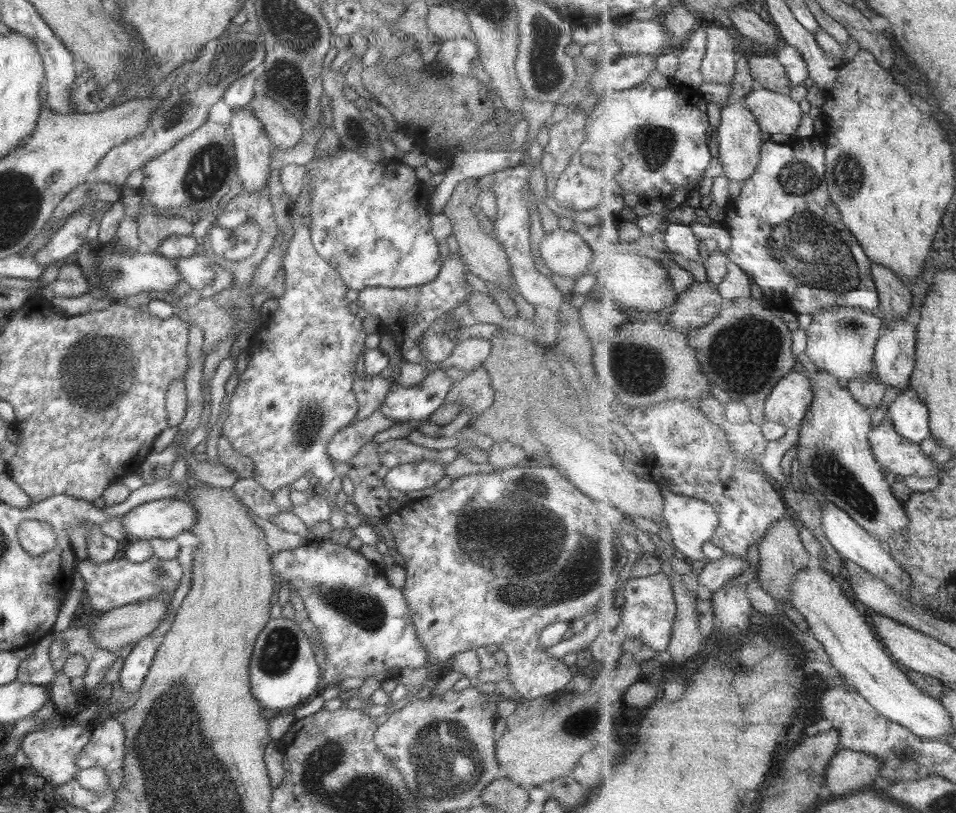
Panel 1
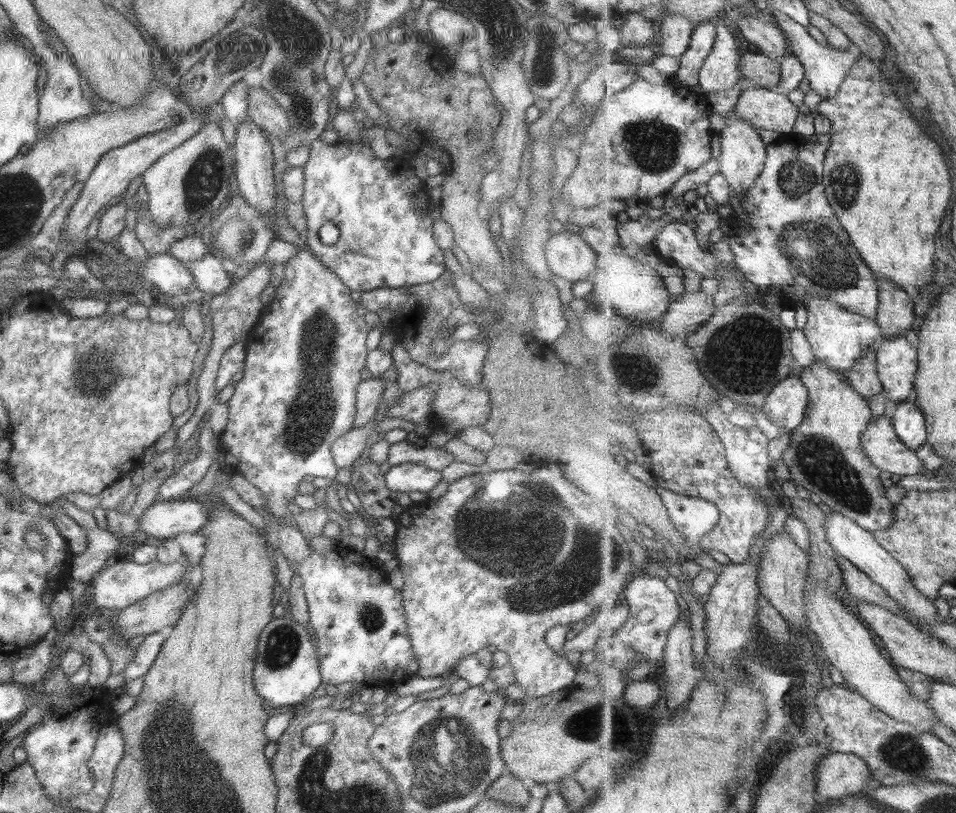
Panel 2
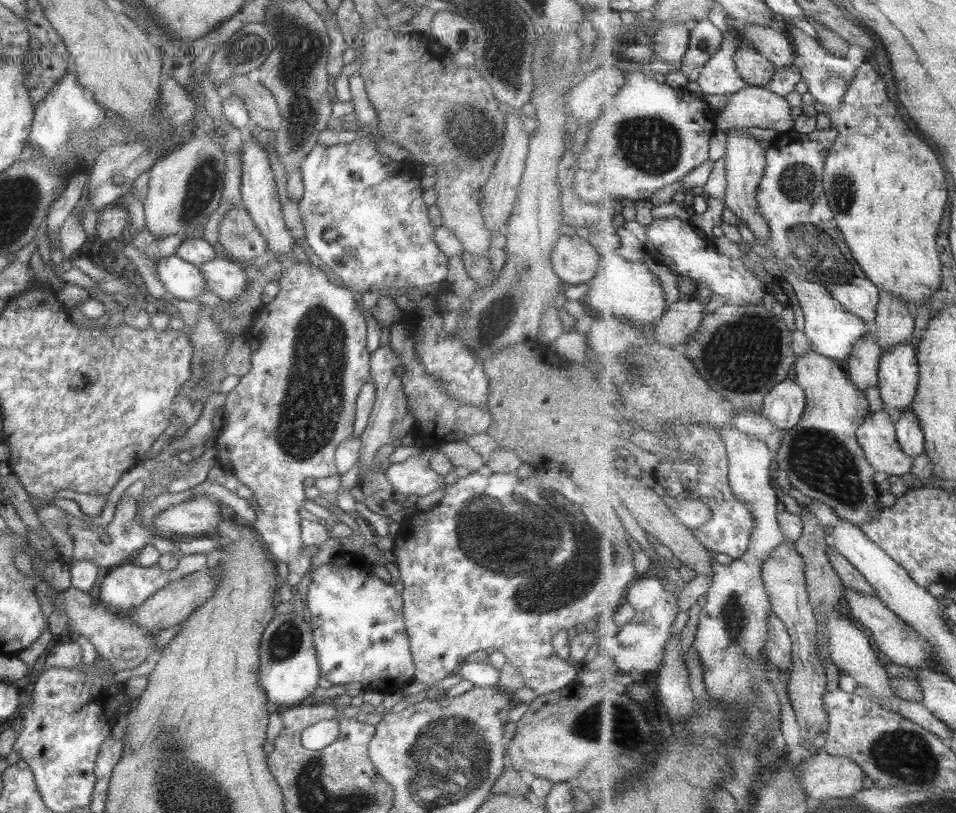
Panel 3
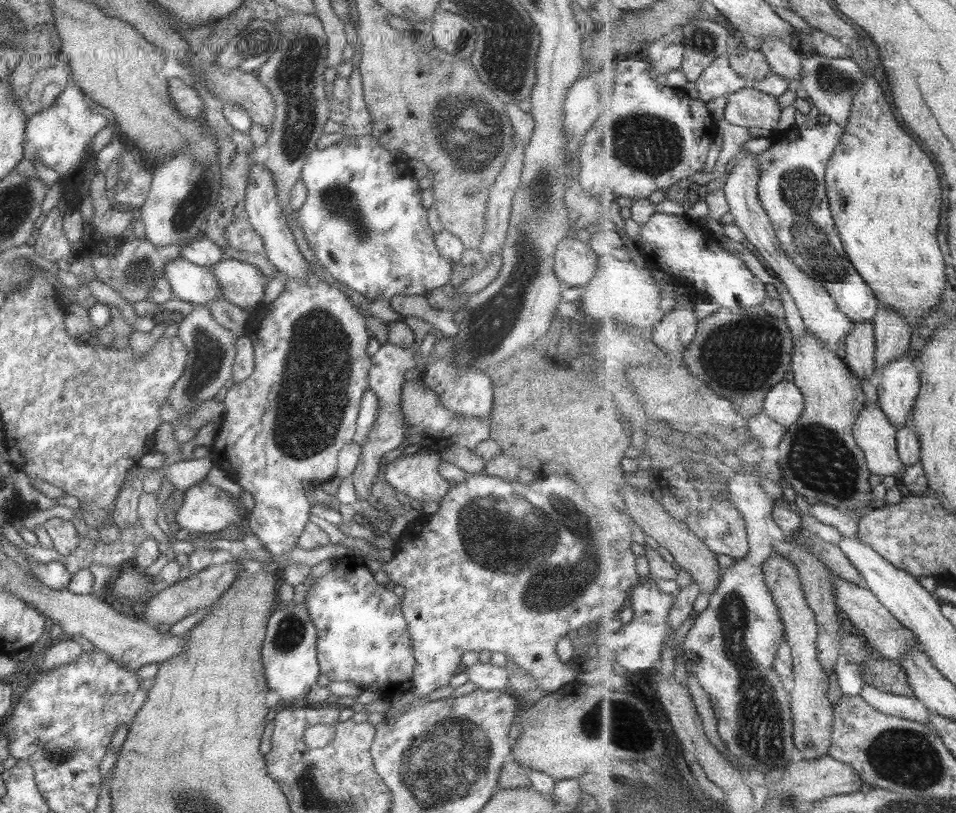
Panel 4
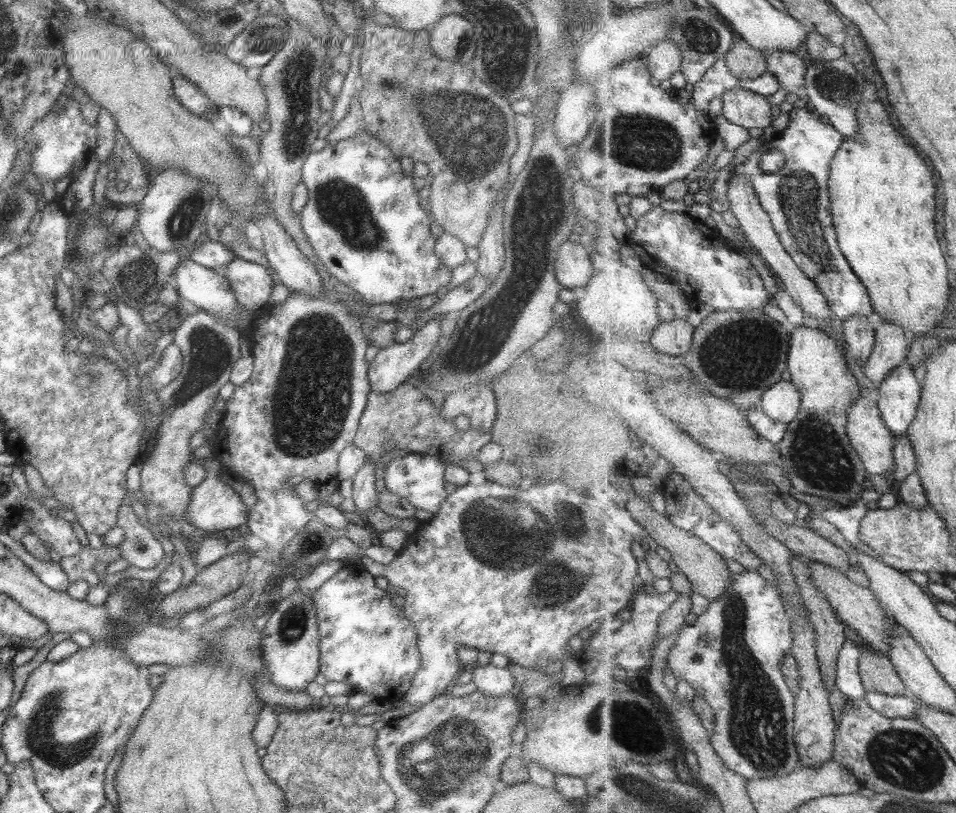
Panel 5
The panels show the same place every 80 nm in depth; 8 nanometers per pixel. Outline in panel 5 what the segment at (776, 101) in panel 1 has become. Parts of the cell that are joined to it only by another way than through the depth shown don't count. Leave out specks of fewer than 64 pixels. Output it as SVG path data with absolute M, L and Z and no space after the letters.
M744 88L731 89L722 94L722 115L743 128L771 126L771 104L762 94Z

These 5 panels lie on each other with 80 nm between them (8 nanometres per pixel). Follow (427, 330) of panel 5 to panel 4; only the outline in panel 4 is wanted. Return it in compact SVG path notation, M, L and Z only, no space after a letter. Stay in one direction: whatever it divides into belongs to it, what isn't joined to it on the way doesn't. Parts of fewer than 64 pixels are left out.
M387 342L383 343L378 350L370 356L370 367L367 373L368 389L375 394L378 400L378 415L372 424L372 429L367 434L365 443L360 447L359 458L355 468L349 476L356 500L367 500L370 488L379 472L379 458L385 452L391 452L403 446L404 420L399 408L399 395L403 384L403 374L409 368L415 367L418 358L419 345L415 342L408 347L398 347Z

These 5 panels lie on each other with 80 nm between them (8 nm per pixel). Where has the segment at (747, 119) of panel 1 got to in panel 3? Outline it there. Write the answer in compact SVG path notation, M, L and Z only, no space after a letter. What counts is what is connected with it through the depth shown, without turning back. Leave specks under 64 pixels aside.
M733 128L726 132L725 172L728 189L724 196L726 206L748 226L754 234L755 241L768 240L771 227L759 208L757 193L759 184L766 174L766 151L763 144L747 132L746 128Z

